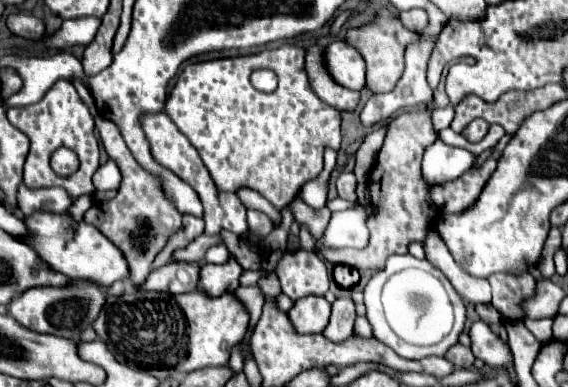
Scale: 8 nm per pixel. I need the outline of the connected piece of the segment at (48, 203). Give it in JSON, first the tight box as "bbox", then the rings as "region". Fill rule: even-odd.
{"bbox":[17,184,71,216],"region":[[[23,184],[19,186],[17,196],[19,208],[25,216],[31,215],[38,210],[50,210],[54,208],[57,214],[63,214],[71,206],[71,198],[63,188],[41,188],[41,190],[29,190]],[[22,208],[22,209],[21,209]]]}

